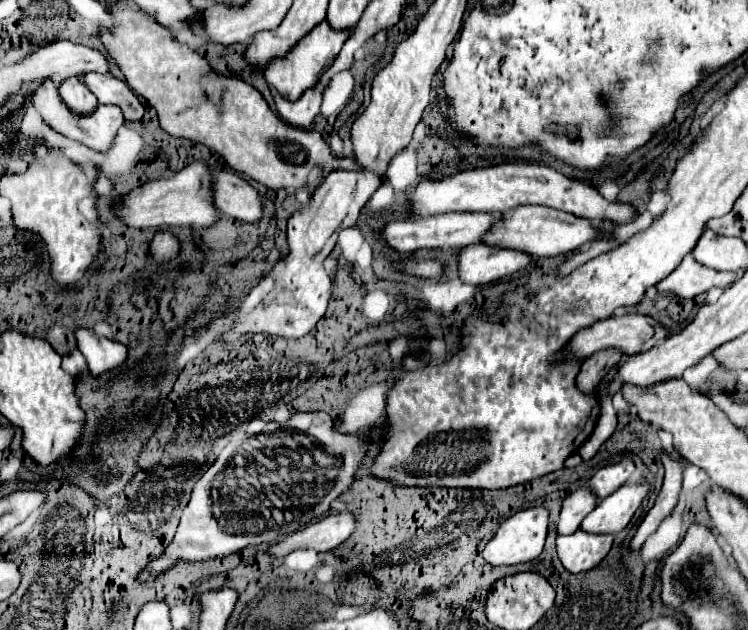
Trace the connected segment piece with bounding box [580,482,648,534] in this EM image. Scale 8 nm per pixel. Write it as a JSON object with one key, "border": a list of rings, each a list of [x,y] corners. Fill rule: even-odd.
{"border":[[[644,482],[622,486],[598,502],[598,506],[584,518],[580,530],[588,534],[618,534],[632,520],[646,492],[648,486]]]}

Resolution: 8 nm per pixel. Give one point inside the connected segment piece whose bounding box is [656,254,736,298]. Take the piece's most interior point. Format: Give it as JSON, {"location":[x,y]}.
{"location":[688,280]}

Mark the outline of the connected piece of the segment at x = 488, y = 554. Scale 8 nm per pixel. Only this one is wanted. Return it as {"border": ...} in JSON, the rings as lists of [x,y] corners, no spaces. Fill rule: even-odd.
{"border":[[[528,508],[516,512],[512,518],[508,518],[498,532],[492,536],[492,540],[484,548],[484,560],[492,566],[502,566],[502,564],[520,564],[520,562],[530,562],[540,556],[546,540],[546,530],[548,530],[548,510],[546,508]]]}

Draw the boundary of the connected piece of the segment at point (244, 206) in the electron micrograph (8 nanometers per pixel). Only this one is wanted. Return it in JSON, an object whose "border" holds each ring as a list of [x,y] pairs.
{"border":[[[214,172],[214,202],[222,214],[244,222],[258,222],[264,212],[260,192],[248,184],[240,174]]]}

